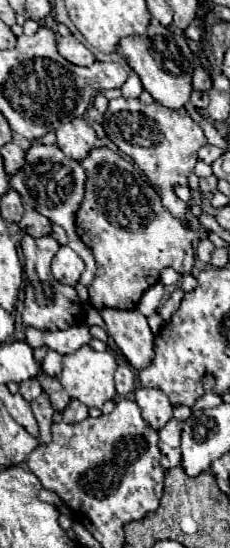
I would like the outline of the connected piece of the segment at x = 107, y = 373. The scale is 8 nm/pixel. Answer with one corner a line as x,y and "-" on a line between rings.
81,346
77,352
63,356
63,372
59,376
59,382
71,398
83,402
89,408
103,408
103,404
113,400
117,394
113,382
115,368
117,362
109,352
95,352
89,346

